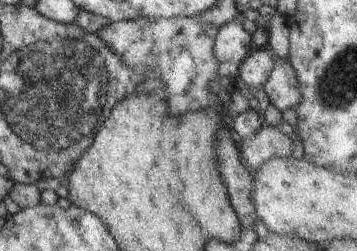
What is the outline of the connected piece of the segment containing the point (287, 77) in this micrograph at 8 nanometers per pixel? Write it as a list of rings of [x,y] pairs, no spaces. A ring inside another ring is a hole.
[[[274,54],[273,58],[274,68],[262,88],[268,96],[269,104],[278,108],[280,112],[294,109],[302,98],[296,71],[289,60]]]

